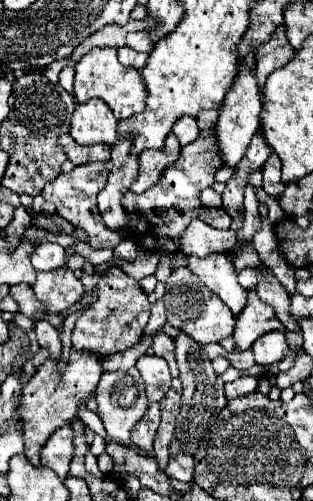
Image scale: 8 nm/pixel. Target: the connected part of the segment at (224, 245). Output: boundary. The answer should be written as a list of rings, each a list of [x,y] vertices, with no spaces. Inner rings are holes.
[[[193,220],[181,234],[181,251],[205,258],[211,252],[229,252],[237,244],[235,230],[217,230],[209,228],[201,220]]]

